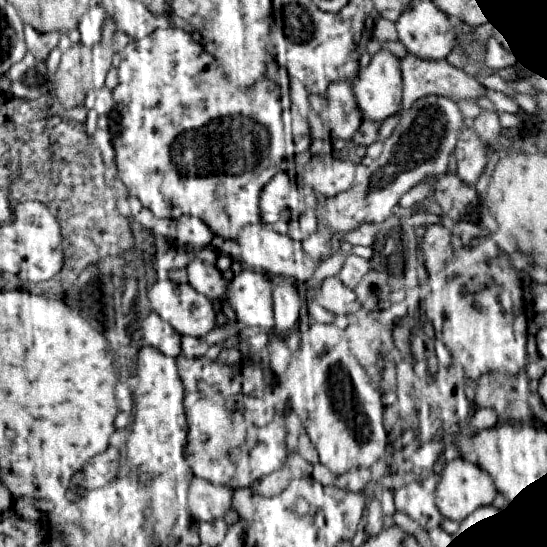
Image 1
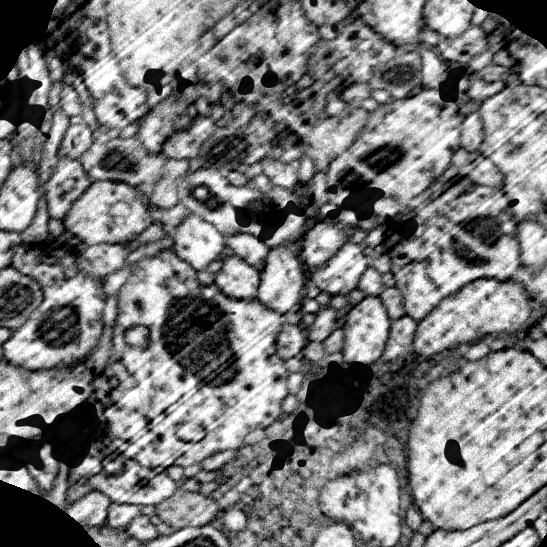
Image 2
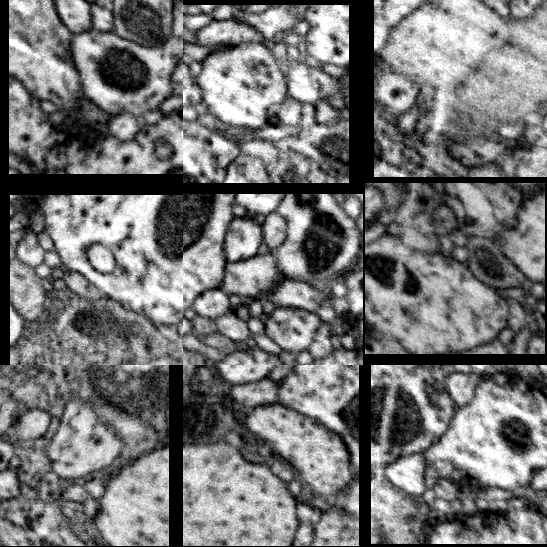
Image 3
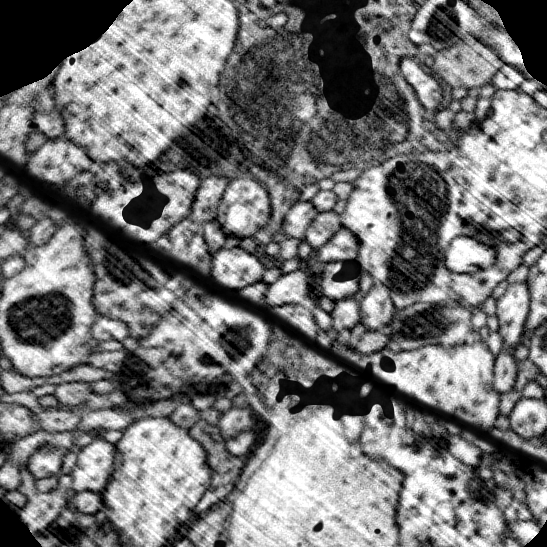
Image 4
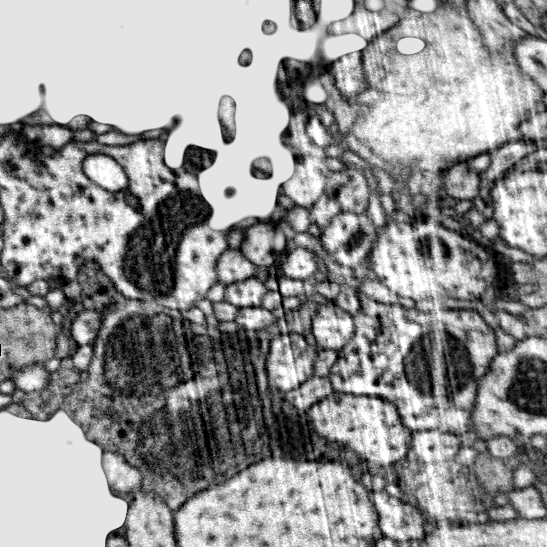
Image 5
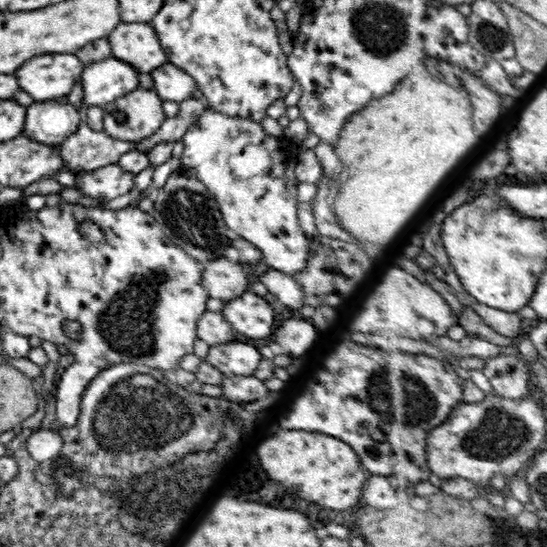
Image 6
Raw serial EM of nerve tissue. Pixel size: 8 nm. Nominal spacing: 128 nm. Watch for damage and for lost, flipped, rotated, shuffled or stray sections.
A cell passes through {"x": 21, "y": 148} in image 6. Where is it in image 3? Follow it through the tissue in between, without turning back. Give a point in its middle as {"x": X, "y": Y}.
{"x": 116, "y": 75}

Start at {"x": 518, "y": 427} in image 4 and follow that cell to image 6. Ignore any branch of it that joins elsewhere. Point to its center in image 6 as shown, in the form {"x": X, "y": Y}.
{"x": 172, "y": 84}

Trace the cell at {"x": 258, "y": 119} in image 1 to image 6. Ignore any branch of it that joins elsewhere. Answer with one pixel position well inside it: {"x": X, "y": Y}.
{"x": 138, "y": 297}

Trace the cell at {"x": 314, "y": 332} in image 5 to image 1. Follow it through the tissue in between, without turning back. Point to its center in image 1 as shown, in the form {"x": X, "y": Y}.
{"x": 248, "y": 294}

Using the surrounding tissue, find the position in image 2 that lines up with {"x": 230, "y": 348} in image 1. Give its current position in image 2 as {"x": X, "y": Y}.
{"x": 389, "y": 268}

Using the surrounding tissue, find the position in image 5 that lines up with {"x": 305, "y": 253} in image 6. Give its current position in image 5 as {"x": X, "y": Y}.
{"x": 309, "y": 185}

